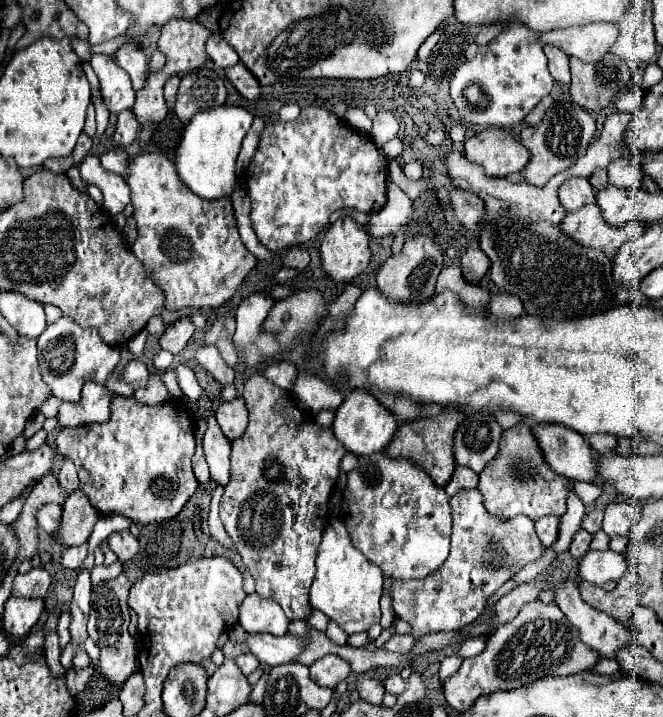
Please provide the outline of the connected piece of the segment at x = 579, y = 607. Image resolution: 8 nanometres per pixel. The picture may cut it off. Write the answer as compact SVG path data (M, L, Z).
M564 581L560 583L556 589L556 605L562 609L562 613L568 617L568 621L572 623L572 627L578 629L580 633L580 639L582 643L586 643L588 649L596 651L600 655L600 659L616 659L616 651L620 651L622 647L626 647L628 643L632 643L632 637L628 637L628 629L618 623L616 619L612 619L610 615L590 607L588 603L584 603L580 599L580 593L578 593L578 585L574 581Z

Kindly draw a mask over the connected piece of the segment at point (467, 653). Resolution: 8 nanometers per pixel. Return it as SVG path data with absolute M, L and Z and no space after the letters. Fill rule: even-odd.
M480 635L480 637L468 637L468 639L462 643L458 655L464 657L464 659L476 657L476 655L480 655L480 653L486 649L486 641L488 641L488 637L484 637L484 635Z

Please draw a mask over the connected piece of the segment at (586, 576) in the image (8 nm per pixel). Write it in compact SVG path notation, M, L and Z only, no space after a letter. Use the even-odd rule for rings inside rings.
M610 549L606 551L588 551L580 561L580 577L592 585L604 587L608 583L618 583L628 569L626 557Z

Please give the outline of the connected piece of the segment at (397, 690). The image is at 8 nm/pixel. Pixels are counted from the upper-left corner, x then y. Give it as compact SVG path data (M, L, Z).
M392 673L392 675L384 681L384 687L386 687L386 691L388 691L388 693L392 693L392 695L400 695L400 693L404 693L404 691L406 691L408 681L404 681L398 673Z

